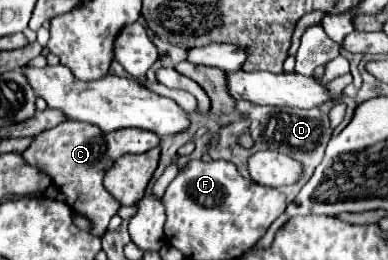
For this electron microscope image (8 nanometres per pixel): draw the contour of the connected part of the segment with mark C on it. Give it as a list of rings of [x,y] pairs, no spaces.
[[[61,122],[59,126],[41,132],[33,144],[23,152],[23,160],[33,168],[39,168],[53,186],[65,196],[65,204],[77,214],[83,216],[91,224],[91,234],[101,238],[107,232],[107,224],[111,216],[117,214],[119,204],[115,198],[103,188],[103,176],[113,166],[117,158],[123,154],[143,154],[151,148],[159,146],[159,136],[141,128],[121,128],[113,132],[103,132],[95,124],[87,122]]]

